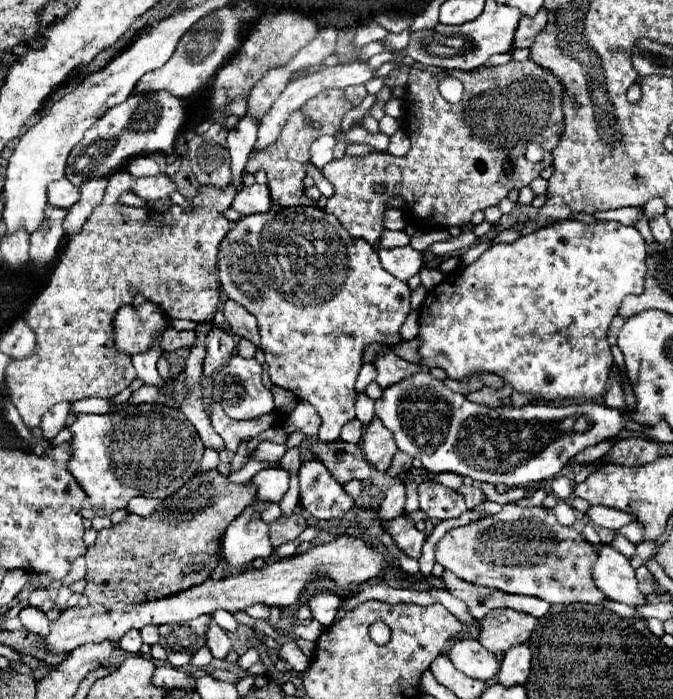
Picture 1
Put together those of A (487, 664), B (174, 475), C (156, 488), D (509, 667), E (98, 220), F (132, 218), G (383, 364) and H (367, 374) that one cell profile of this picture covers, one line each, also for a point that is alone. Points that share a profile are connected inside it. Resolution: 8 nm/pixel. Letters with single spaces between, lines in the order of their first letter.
A
B C
D
E F
G
H

